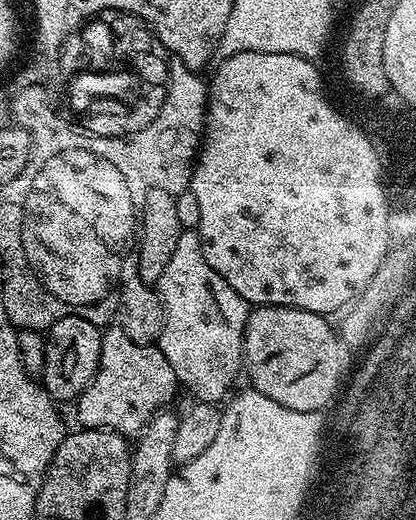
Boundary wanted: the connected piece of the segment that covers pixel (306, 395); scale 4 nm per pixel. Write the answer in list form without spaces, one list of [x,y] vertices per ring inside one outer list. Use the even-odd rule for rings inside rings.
[[[278,304],[254,307],[250,311],[249,321],[245,323],[243,342],[243,368],[247,376],[249,372],[249,380],[253,383],[250,385],[271,398],[271,402],[279,402],[279,406],[287,406],[287,410],[296,412],[321,412],[333,399],[334,403],[351,372],[351,350],[341,341],[338,329],[334,325],[332,328],[325,320],[328,319],[322,313],[302,308]]]

